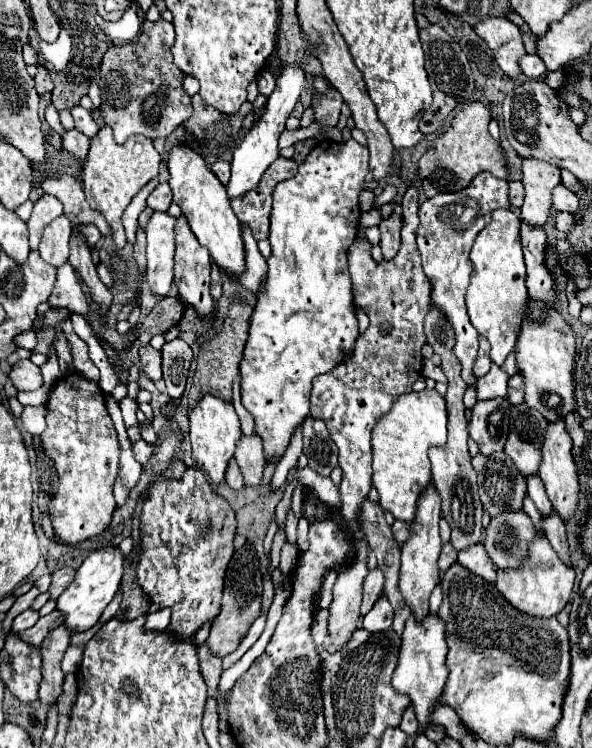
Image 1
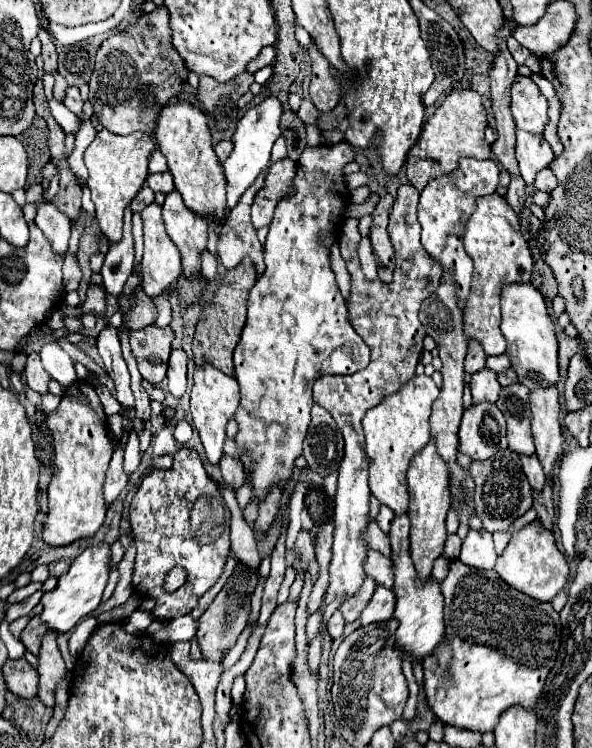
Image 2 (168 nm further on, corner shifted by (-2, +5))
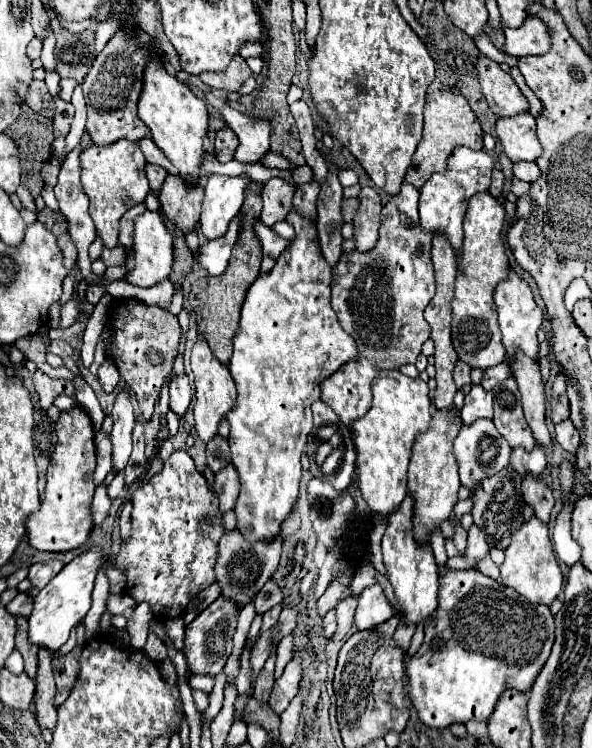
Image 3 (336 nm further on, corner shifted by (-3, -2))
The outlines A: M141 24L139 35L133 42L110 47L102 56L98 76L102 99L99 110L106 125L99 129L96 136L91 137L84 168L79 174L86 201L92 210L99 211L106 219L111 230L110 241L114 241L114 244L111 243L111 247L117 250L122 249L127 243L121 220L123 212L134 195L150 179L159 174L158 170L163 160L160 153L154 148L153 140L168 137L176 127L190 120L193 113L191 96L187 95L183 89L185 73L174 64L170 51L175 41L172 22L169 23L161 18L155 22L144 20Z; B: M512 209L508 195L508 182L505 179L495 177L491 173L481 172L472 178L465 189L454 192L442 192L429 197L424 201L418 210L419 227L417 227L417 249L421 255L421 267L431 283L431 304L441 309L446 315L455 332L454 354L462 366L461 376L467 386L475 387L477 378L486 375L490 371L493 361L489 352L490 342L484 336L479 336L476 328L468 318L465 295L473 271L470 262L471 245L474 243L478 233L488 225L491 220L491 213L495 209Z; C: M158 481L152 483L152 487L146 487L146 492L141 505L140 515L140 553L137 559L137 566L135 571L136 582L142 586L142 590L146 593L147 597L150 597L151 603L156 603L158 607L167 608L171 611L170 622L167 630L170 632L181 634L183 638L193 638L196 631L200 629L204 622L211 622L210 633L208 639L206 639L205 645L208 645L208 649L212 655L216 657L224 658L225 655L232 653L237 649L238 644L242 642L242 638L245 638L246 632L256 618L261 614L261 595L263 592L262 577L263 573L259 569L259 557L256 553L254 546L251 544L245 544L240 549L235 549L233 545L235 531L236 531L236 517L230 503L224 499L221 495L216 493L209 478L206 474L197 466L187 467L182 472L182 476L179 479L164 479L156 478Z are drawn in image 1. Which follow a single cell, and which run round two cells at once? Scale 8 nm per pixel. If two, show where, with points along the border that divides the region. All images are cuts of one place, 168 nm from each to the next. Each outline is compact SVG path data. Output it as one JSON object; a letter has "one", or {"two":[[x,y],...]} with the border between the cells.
{"A":{"two":[[106,125],[119,143],[132,135],[143,135],[152,140]]},"B":{"two":[[479,336],[476,357],[472,365],[472,374],[476,378]]},"C":{"two":[[235,549],[227,564],[220,606],[211,622]]}}

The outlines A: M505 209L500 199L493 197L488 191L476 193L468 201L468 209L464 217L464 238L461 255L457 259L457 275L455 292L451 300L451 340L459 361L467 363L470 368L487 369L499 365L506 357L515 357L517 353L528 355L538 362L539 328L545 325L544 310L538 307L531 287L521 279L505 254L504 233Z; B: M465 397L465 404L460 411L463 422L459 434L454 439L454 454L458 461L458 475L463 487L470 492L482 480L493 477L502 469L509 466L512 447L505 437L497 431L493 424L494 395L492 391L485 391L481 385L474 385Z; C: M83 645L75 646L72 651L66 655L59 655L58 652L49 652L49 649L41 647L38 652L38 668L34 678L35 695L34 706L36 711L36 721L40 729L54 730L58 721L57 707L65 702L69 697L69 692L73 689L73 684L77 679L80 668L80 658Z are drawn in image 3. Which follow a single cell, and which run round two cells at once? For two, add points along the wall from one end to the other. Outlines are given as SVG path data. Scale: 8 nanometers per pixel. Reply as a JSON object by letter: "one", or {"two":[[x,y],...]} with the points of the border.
{"A":{"two":[[510,268],[507,275],[494,287],[492,293],[501,342],[507,356]]},"B":{"two":[[491,420],[489,418],[478,418],[471,424],[464,424]]},"C":{"two":[[52,652],[51,666],[55,682],[53,703],[56,707]]}}

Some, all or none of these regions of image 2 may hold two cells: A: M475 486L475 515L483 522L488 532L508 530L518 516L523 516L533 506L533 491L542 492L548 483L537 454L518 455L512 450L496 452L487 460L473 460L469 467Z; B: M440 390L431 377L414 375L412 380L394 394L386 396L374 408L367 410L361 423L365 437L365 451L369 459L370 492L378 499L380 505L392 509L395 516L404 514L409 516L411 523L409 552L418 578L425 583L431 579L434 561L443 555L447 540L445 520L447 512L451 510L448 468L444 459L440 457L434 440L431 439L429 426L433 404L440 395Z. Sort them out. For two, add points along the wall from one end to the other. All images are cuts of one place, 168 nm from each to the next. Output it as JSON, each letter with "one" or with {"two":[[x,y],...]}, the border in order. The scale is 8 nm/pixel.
{"A":{"two":[[521,455],[520,467],[533,490]]},"B":{"two":[[431,439],[410,460],[407,468],[407,513]]}}

